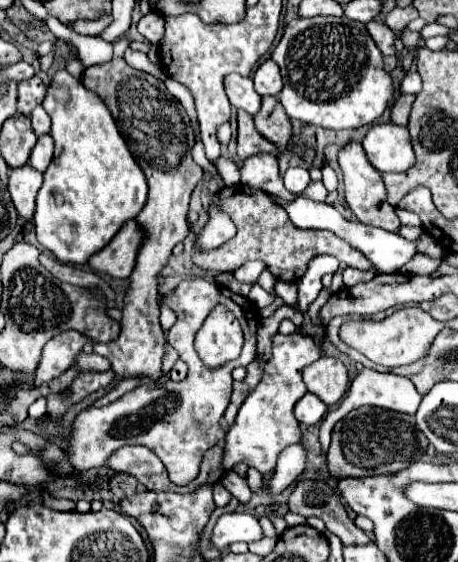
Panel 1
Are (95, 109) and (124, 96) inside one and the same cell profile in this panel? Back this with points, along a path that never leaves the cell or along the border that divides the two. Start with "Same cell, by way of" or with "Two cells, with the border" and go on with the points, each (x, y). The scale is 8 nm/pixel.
Two cells, with the border (80, 80), (85, 89), (96, 93), (101, 98), (101, 101), (105, 102), (107, 109), (109, 109), (115, 120), (121, 137), (125, 140), (131, 153)

